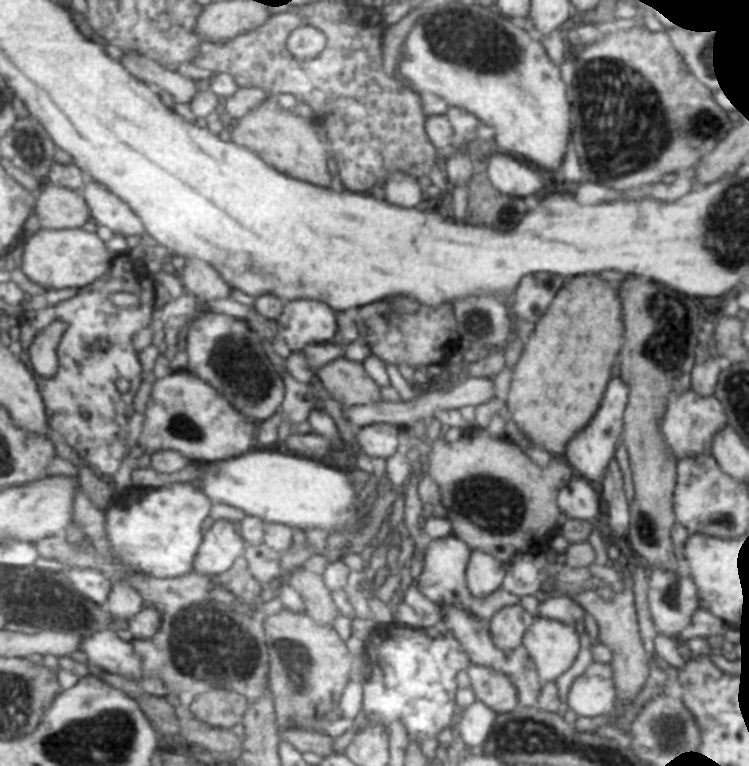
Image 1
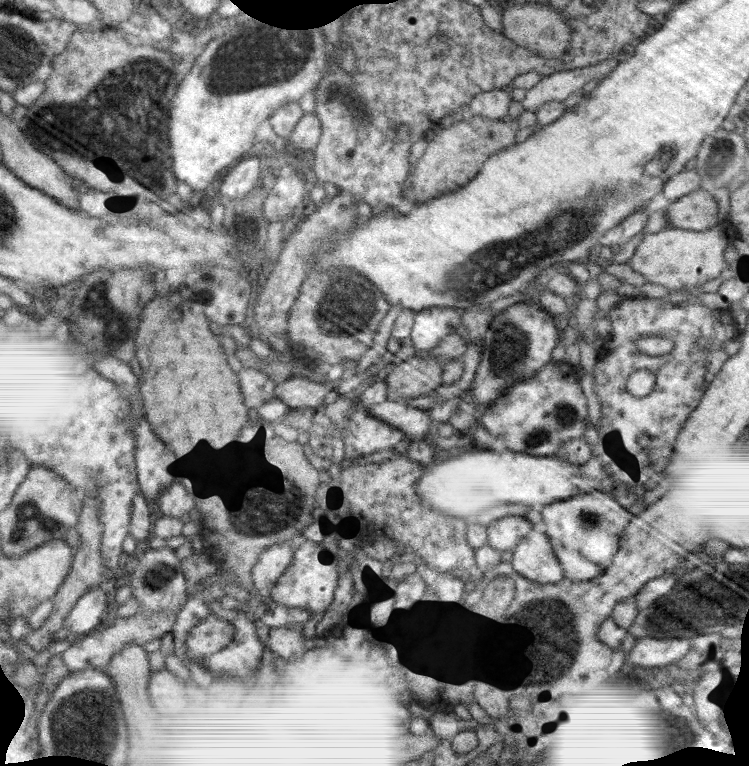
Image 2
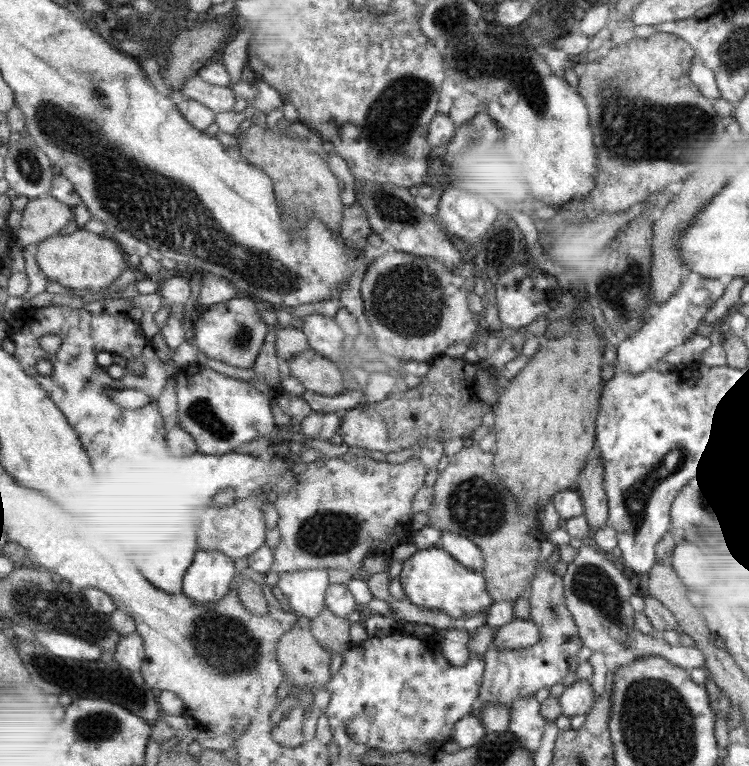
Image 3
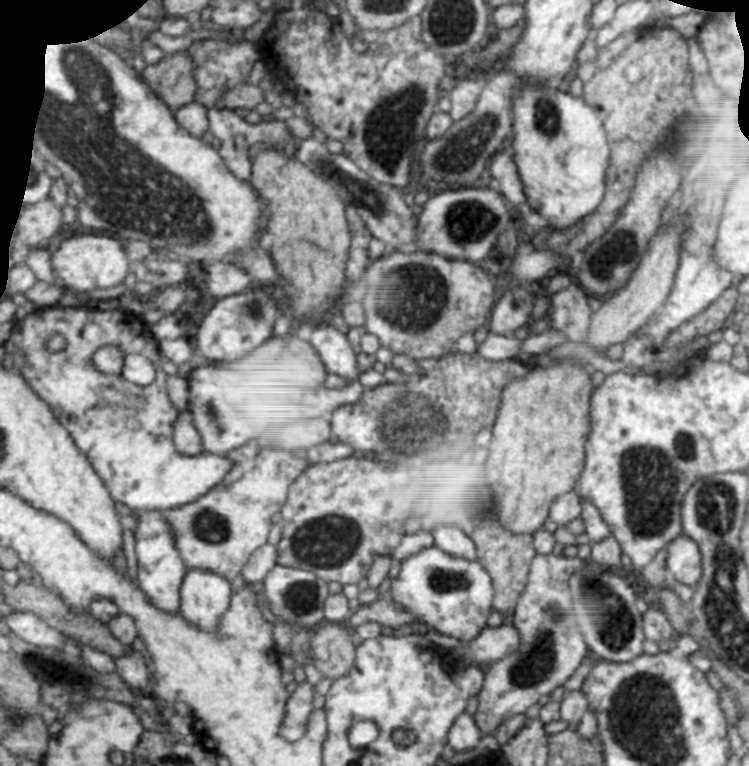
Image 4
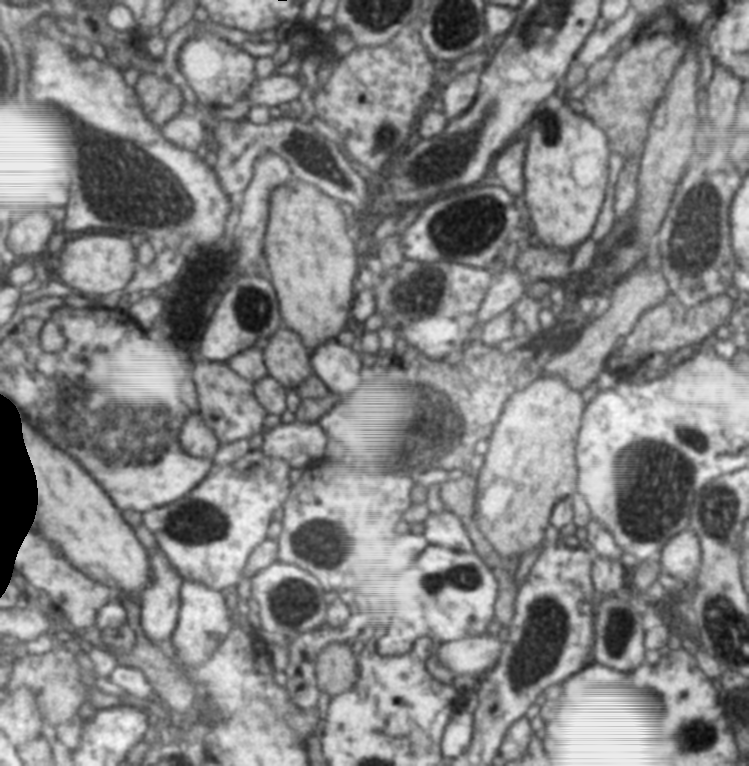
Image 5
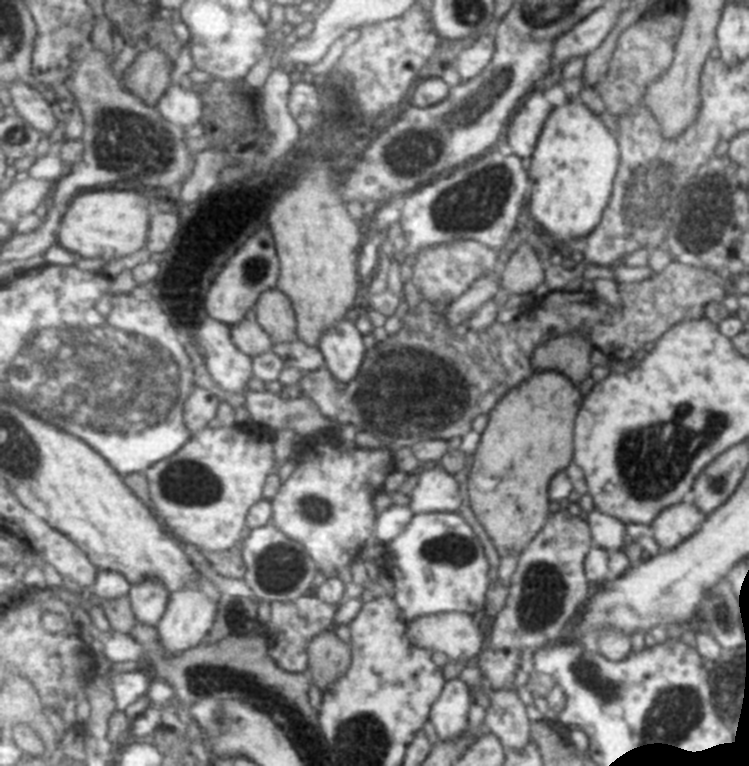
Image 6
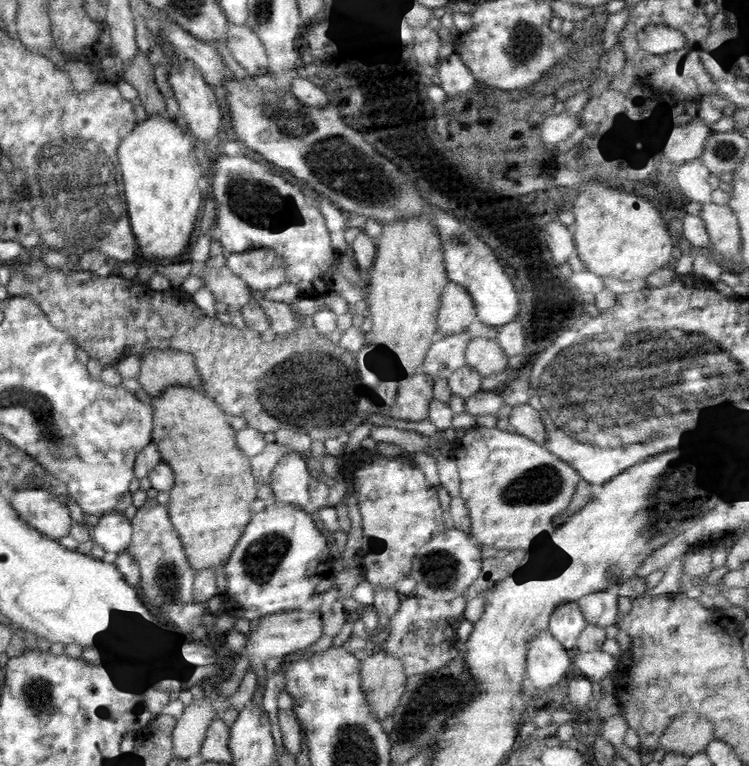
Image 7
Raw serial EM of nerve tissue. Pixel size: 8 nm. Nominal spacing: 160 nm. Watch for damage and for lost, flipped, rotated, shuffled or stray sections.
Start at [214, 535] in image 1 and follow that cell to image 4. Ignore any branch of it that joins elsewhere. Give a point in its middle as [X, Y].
[206, 598]

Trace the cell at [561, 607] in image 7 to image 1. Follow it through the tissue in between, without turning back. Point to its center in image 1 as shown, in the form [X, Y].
[161, 532]

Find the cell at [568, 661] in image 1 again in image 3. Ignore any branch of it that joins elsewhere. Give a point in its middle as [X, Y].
[518, 635]

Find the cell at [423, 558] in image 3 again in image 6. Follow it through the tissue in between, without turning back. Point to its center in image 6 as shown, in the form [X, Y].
[438, 565]

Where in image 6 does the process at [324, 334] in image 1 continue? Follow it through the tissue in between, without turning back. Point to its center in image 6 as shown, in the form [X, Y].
[345, 348]

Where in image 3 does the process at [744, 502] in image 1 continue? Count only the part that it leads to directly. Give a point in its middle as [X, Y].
[706, 512]

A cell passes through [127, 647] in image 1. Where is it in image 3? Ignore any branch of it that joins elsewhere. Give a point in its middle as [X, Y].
[70, 647]

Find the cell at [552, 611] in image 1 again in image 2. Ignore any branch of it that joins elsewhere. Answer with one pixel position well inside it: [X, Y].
[92, 651]

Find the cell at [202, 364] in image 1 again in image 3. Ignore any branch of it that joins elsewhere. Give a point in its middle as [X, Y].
[234, 333]

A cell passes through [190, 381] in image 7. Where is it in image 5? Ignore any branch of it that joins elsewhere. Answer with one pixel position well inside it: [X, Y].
[641, 290]

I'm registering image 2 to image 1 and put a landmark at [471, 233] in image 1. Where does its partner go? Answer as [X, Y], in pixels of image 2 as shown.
[277, 233]

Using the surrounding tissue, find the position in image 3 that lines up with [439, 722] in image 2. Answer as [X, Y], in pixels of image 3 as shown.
[309, 722]

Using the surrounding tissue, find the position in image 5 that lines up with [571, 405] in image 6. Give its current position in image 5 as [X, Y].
[571, 432]

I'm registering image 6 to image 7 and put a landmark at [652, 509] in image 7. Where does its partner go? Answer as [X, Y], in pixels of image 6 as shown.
[66, 498]

